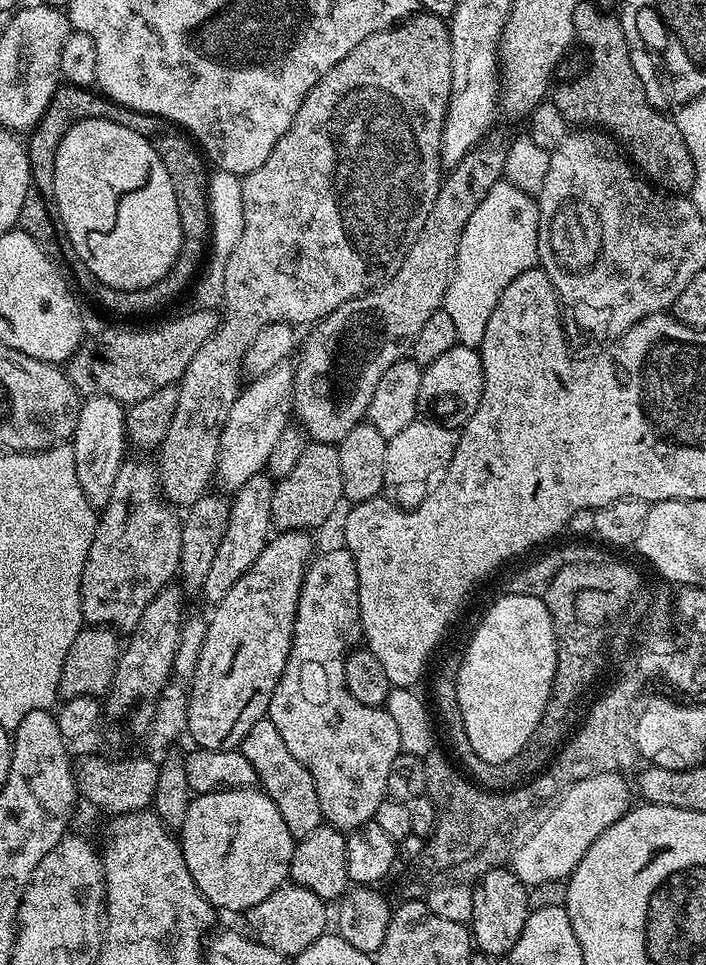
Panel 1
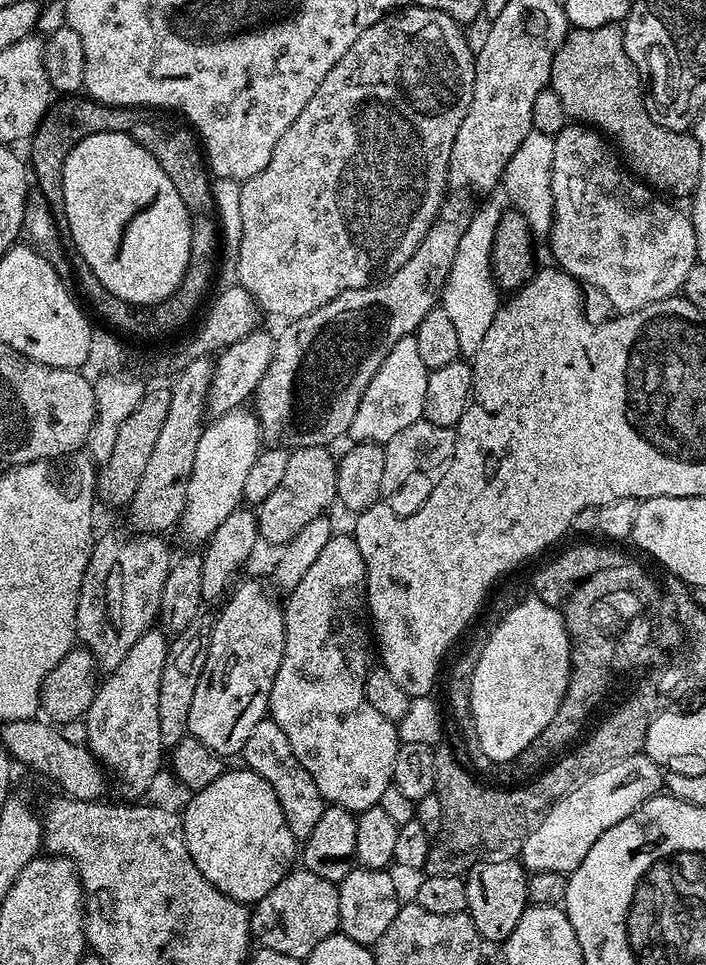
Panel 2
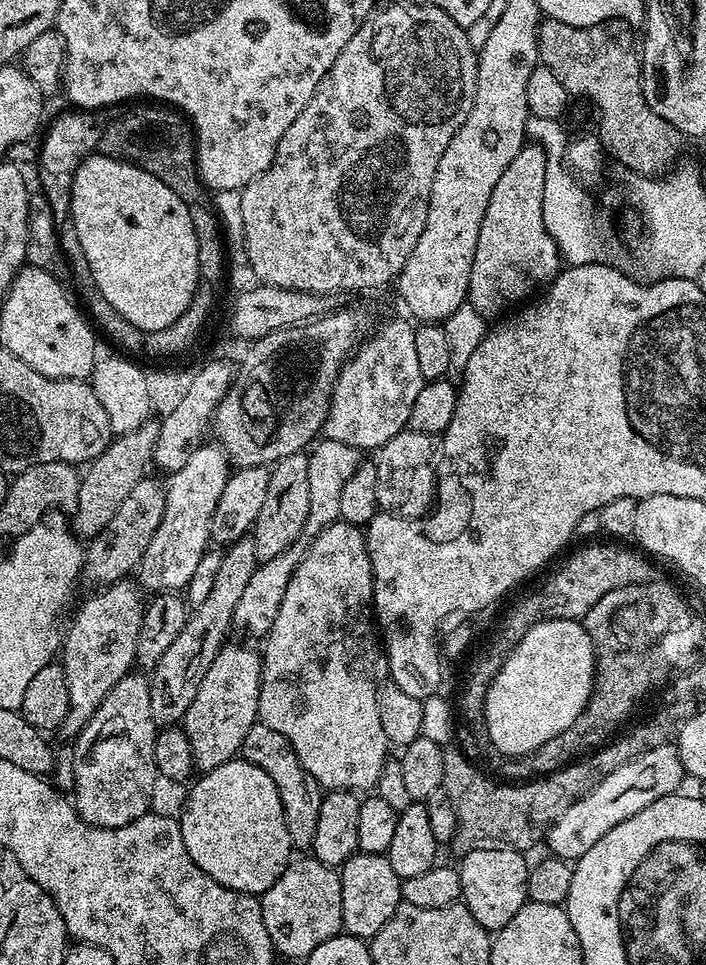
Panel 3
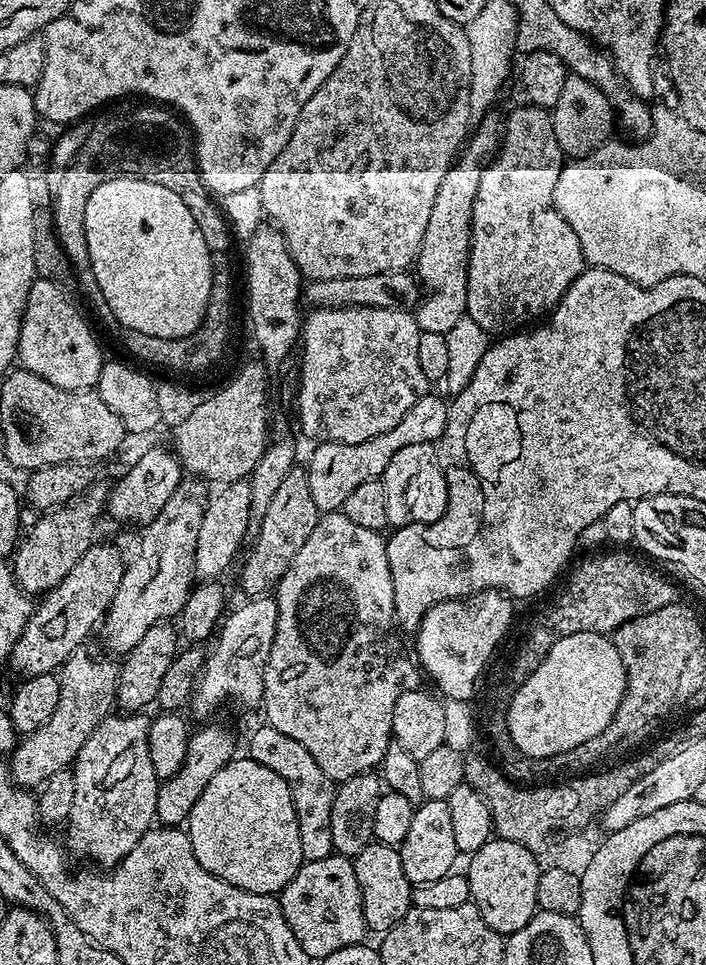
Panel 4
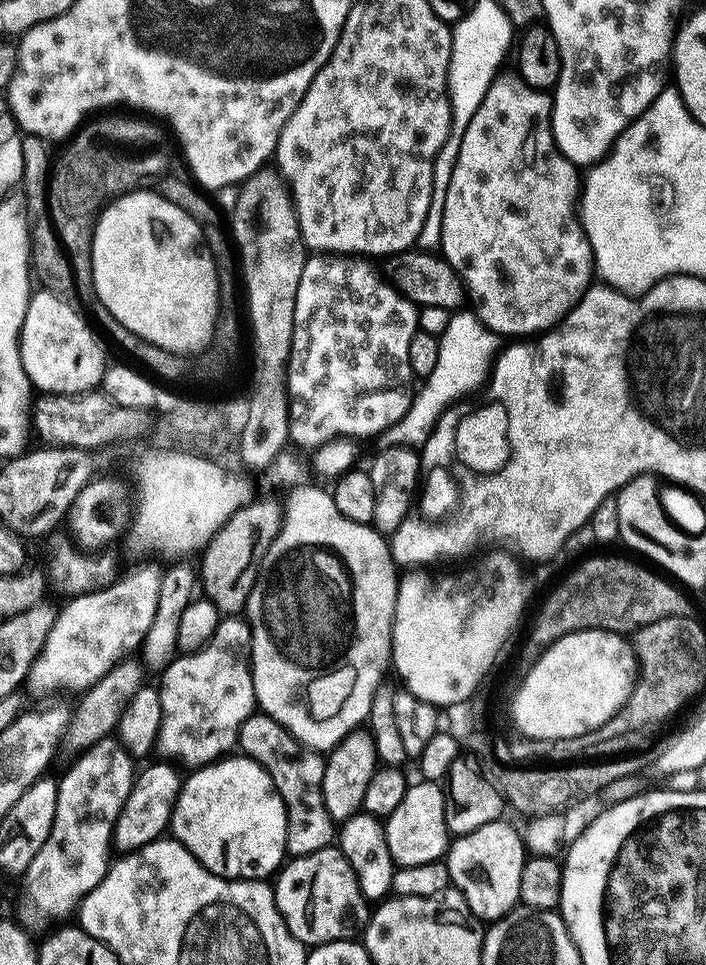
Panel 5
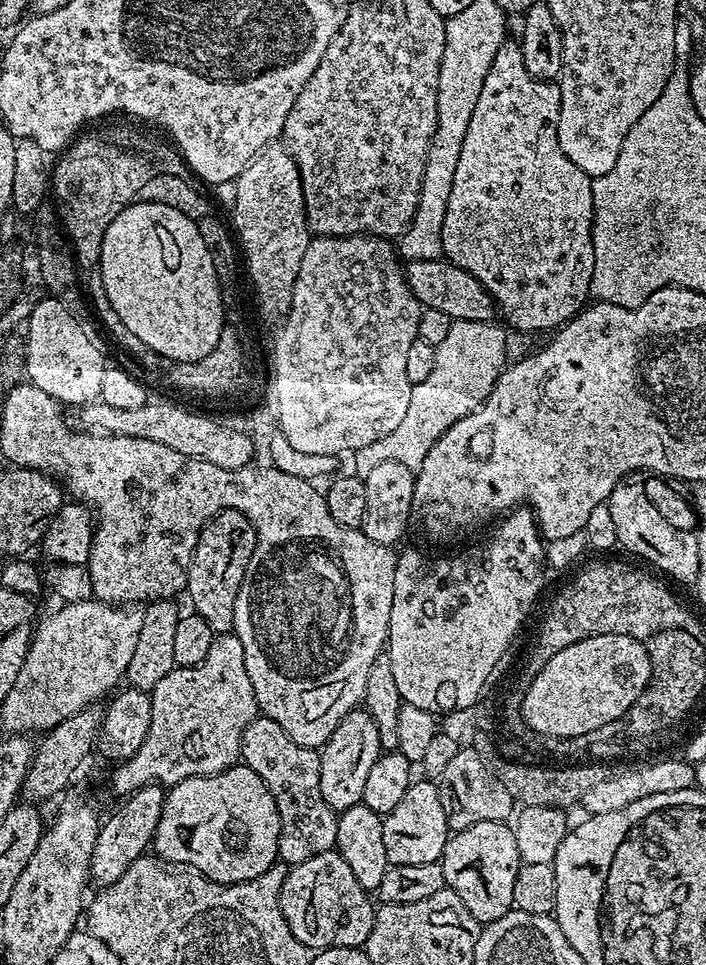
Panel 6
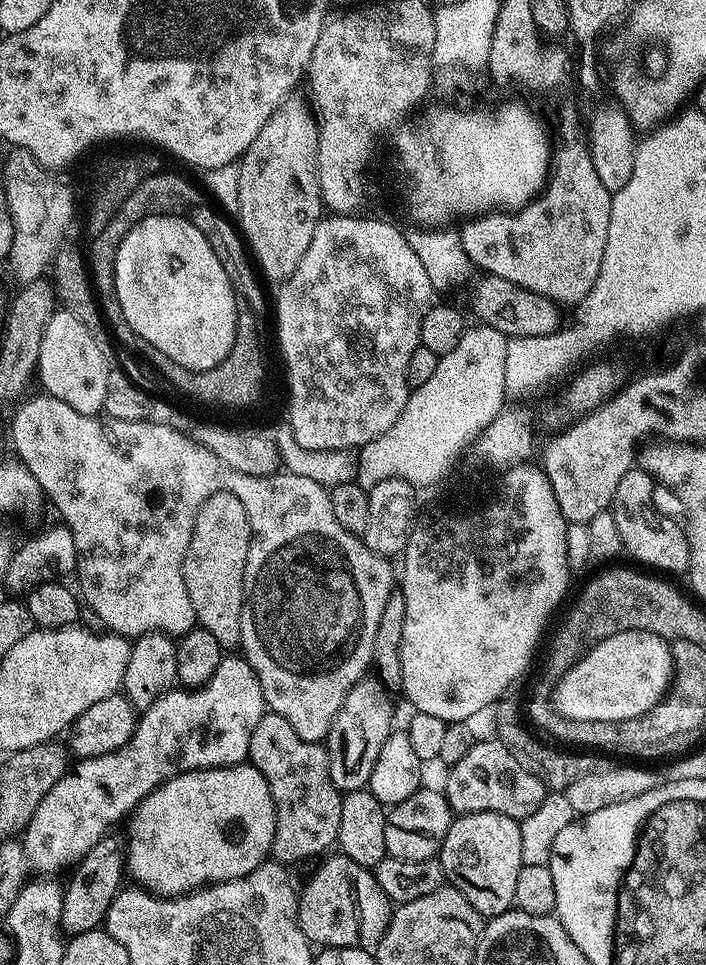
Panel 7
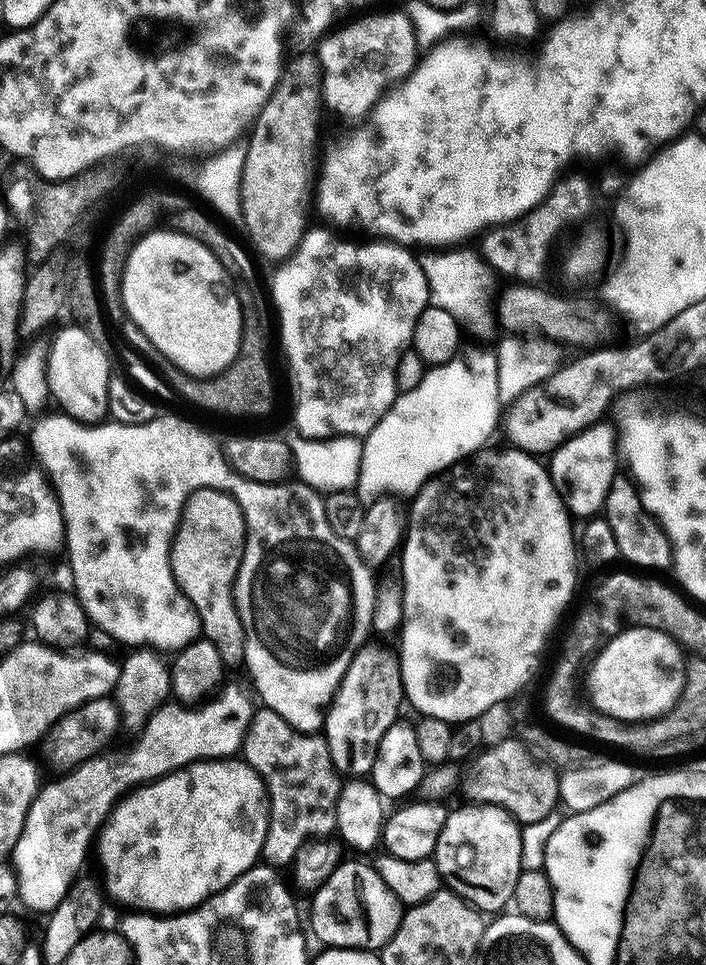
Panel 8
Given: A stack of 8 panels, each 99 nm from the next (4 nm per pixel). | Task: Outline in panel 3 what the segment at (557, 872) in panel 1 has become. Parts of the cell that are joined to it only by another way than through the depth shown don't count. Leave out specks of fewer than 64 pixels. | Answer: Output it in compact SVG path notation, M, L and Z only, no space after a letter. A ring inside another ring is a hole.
M671 743L646 750L606 774L587 794L568 805L562 815L548 827L547 851L569 862L579 860L598 838L618 826L618 822L626 822L626 818L638 814L638 810L658 802L664 796L673 795L683 780L686 780L686 773L680 761L680 753Z

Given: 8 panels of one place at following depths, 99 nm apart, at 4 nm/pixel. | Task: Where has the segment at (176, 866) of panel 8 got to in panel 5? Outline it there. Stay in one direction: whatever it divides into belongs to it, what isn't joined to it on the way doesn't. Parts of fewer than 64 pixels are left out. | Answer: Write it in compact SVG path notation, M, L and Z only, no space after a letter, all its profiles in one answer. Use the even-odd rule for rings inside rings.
M243 754L229 755L227 758L221 758L213 763L197 767L193 772L196 773L189 780L187 777L183 781L180 797L172 805L171 835L179 840L182 846L186 846L186 850L190 850L190 854L194 854L194 858L198 858L198 862L203 868L210 870L215 876L222 876L225 880L268 880L275 877L285 863L288 847L286 846L286 806L270 778L270 774L266 774L266 770L261 764Z

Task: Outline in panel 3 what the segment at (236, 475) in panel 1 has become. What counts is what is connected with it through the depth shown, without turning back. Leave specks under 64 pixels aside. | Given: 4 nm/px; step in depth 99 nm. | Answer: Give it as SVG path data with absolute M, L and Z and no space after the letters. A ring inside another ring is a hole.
M209 442L196 448L182 469L170 477L166 486L162 522L150 538L138 565L139 585L152 594L163 591L181 591L188 585L195 567L207 551L211 537L211 523L222 489L230 475L230 461L223 448Z

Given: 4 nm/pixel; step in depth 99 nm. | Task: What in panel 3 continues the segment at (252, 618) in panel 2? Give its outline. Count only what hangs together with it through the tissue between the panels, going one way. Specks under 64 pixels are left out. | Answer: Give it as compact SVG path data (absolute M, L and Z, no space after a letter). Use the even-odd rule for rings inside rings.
M225 643L206 670L198 694L182 721L186 738L190 738L190 750L196 759L196 768L201 773L214 770L233 759L246 738L246 730L258 720L258 698L260 697L259 651L244 644Z

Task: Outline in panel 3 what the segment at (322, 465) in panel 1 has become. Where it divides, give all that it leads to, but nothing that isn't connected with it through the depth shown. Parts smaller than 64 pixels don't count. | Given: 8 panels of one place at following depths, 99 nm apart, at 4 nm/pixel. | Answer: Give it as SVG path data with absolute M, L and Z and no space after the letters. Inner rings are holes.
M295 452L271 465L270 490L266 490L266 502L262 502L262 510L258 510L258 518L250 533L257 546L258 560L274 558L295 540L301 539L309 514L310 466L304 452Z

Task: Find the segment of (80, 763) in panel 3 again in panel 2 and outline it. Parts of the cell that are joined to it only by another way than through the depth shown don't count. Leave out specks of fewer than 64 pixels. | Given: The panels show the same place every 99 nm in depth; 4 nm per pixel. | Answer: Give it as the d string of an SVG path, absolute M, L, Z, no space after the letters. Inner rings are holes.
M149 630L130 646L126 658L118 662L118 666L103 677L102 683L96 689L96 697L92 699L86 715L83 717L88 735L87 749L96 756L97 760L104 765L109 773L116 775L120 783L121 797L143 797L147 786L144 785L144 740L162 740L158 724L158 690L162 677L162 668L166 662L169 646L169 637L160 630Z

